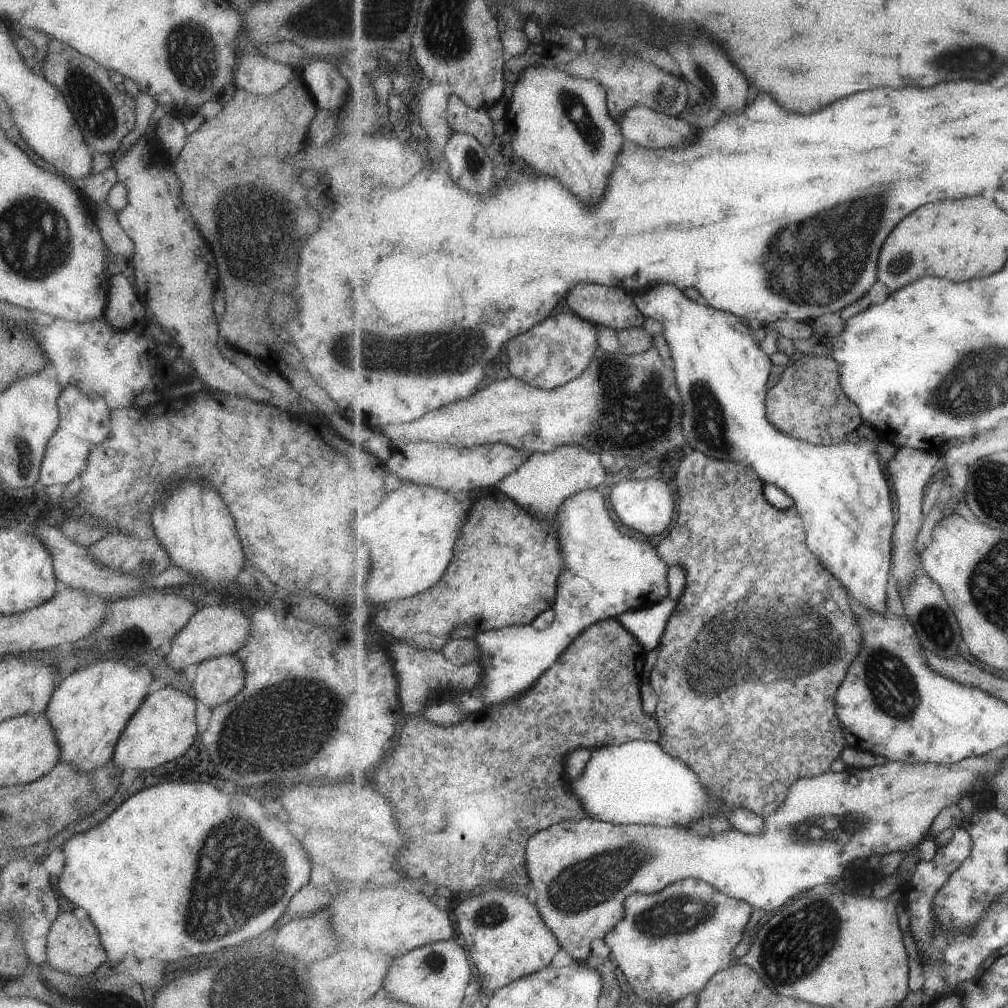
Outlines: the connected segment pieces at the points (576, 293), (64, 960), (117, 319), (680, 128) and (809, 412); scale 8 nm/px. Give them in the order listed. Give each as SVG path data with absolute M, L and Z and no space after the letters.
M579 284L567 296L567 300L573 312L598 326L620 331L621 328L643 326L647 320L635 304L633 296L627 294L623 288Z
M72 911L58 913L51 923L46 936L45 952L47 964L51 968L79 978L89 976L106 961L106 952L99 940L97 928L88 917L78 920Z
M111 276L107 293L104 318L111 328L124 330L143 322L145 306L141 304L127 276Z
M647 106L629 108L618 124L627 143L641 144L645 148L679 146L693 136L693 125L687 121L655 112Z
M802 354L793 364L780 371L780 379L767 393L769 420L789 436L811 444L836 445L848 442L847 434L855 432L864 420L861 408L845 394L841 384L841 364L832 357Z

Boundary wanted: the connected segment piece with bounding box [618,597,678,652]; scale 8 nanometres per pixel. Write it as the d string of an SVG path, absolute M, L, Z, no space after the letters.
M667 597L651 606L624 612L618 619L633 632L633 636L644 645L647 652L651 652L661 644L677 603L678 601Z

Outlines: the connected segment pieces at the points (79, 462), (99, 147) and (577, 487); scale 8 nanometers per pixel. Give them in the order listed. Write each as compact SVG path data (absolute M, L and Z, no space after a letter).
M67 386L59 393L56 404L59 424L53 436L47 440L41 461L41 472L39 472L39 482L45 488L55 484L65 485L73 478L79 477L79 474L85 470L89 450L101 444L101 440L105 440L109 434L110 410L107 410L105 401L99 396L85 396L75 386Z
M48 40L46 55L43 57L42 75L47 82L50 82L61 94L65 94L65 102L71 110L71 114L77 120L77 126L85 138L85 144L89 146L89 150L95 152L107 152L110 155L115 153L119 148L121 140L133 129L135 124L135 100L132 99L127 93L119 94L115 90L115 85L107 77L107 69L99 66L91 58L79 54L77 50L71 48L68 44L62 43L59 40Z
M565 444L552 452L532 454L519 470L506 476L497 487L516 500L533 518L555 518L559 506L568 497L581 490L595 489L607 478L601 456L589 450L581 444Z

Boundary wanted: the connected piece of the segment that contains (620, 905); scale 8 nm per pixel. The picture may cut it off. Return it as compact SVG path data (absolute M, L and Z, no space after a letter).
M987 755L969 757L949 766L889 760L873 768L845 767L840 772L829 771L797 780L785 804L781 804L775 814L764 818L767 832L759 836L731 827L724 827L725 834L719 836L701 836L691 829L681 832L681 828L654 826L627 826L621 830L621 826L595 822L591 818L555 823L533 835L528 842L527 866L531 883L538 892L535 903L571 961L582 963L593 954L595 940L604 939L624 919L625 902L633 892L661 892L669 884L685 878L705 880L725 895L773 912L787 900L797 898L799 892L821 884L837 884L854 860L873 855L884 857L892 852L913 853L913 848L929 834L935 818L945 808L958 804L963 795L968 796L977 778L992 778L1002 762Z

